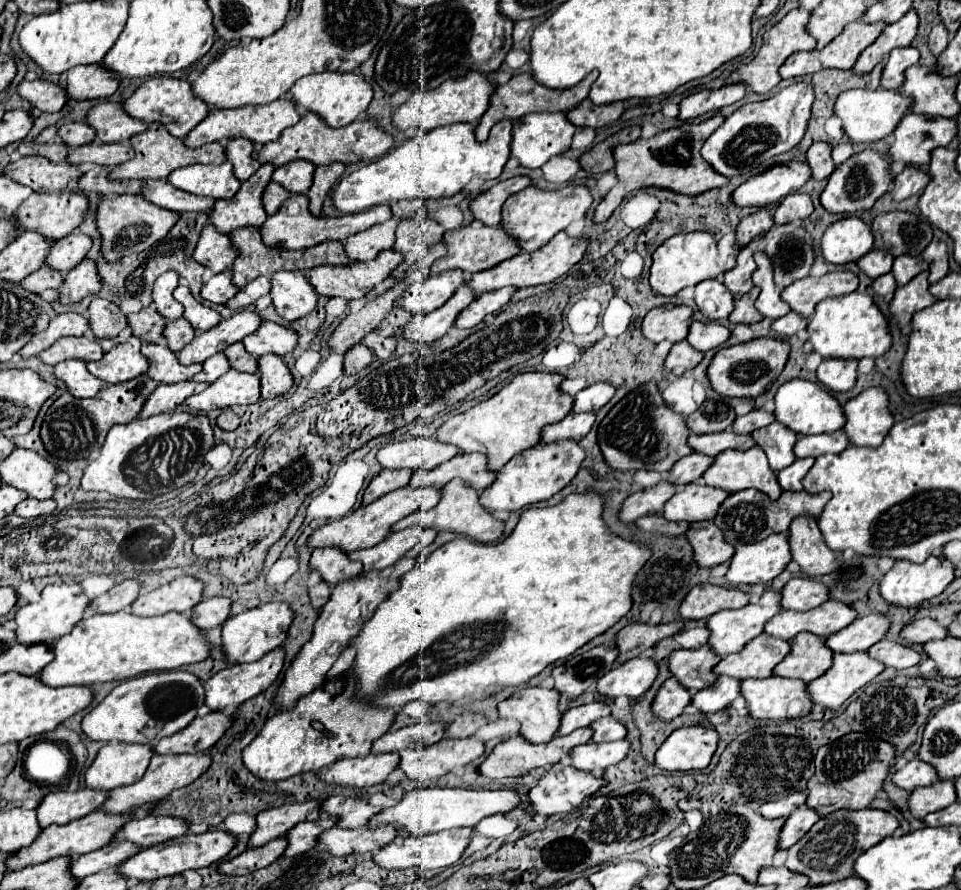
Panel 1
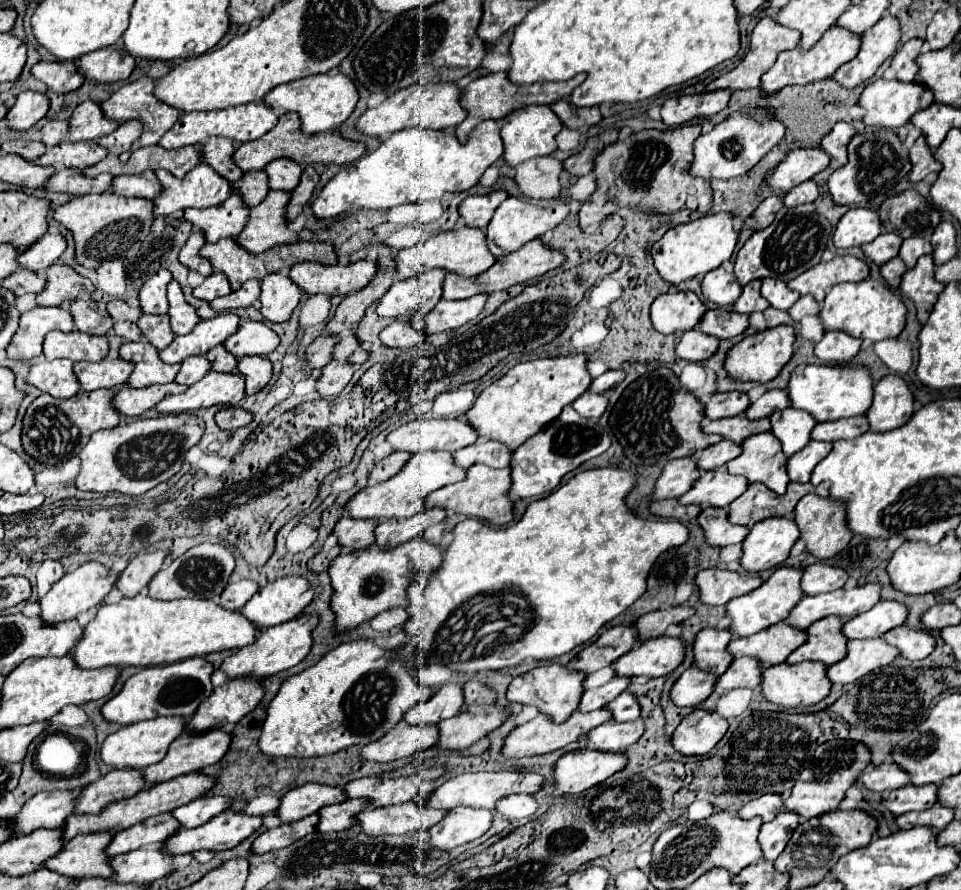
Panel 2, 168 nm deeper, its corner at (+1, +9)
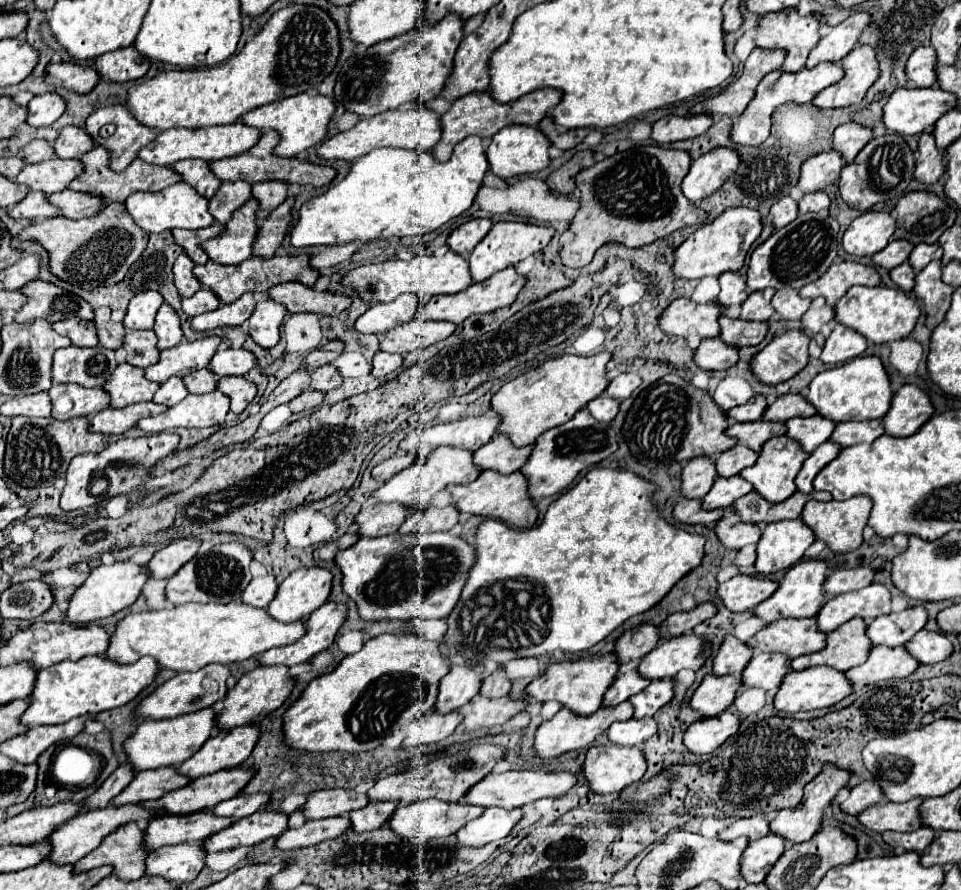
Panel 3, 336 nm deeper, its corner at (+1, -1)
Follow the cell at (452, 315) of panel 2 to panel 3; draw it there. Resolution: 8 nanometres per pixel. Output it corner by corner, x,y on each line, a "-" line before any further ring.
412,319
404,325
398,325
390,331
386,331
380,337
380,351
386,353
410,353
424,347
430,347
448,335
452,335
456,329
454,323
446,321
420,321

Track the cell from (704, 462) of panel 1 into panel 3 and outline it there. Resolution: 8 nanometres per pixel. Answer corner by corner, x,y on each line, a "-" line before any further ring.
738,443
736,447
720,453
720,457
716,459
716,469
720,477
732,477
738,475
742,469
752,467
758,459
756,451
750,451
750,447

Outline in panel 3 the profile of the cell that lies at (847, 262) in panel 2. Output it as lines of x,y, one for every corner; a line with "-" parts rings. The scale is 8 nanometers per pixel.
836,261
830,269
814,283
800,289
802,297
824,297
830,305
846,295
846,291
854,285
874,287
880,283
880,275
874,265
862,265
856,261

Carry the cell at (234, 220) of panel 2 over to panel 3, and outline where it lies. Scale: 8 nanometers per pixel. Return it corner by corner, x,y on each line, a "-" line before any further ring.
212,225
212,227
206,227
202,231
186,231
186,229
174,229
172,235
174,235
174,243
178,243
184,253
196,263
196,265
204,265
206,263
206,253
200,249
200,243
202,241
208,241
212,237
216,237
218,233
222,231
220,225

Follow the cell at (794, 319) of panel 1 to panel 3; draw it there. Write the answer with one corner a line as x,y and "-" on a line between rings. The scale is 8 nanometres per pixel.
814,299
810,309
802,315
802,325
804,325
804,331
810,333
810,335
816,335
820,333
820,329
834,321
834,307
826,303
826,299

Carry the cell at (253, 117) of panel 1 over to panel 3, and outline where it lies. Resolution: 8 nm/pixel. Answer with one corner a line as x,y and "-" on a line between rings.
244,123
216,125
216,127
206,127
206,129
168,129
160,133
152,143
148,143
148,147
142,147
142,151
138,151
138,159
152,165
162,165
162,167
168,167
170,163
176,163
182,159
216,161
222,157
232,157
232,155
248,151
250,147
254,147
258,137
260,137
260,131

